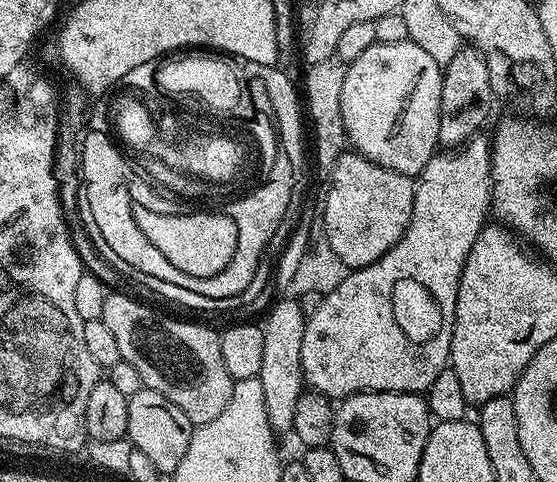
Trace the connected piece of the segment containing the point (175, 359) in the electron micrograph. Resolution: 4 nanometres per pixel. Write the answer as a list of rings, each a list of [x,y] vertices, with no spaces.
[[[124,291],[109,292],[102,307],[100,320],[110,327],[114,340],[118,342],[120,360],[138,371],[144,387],[158,391],[182,410],[182,415],[192,421],[193,426],[210,423],[230,403],[232,376],[222,363],[220,333],[195,325],[192,321],[175,321],[155,313],[148,305],[127,297]]]

